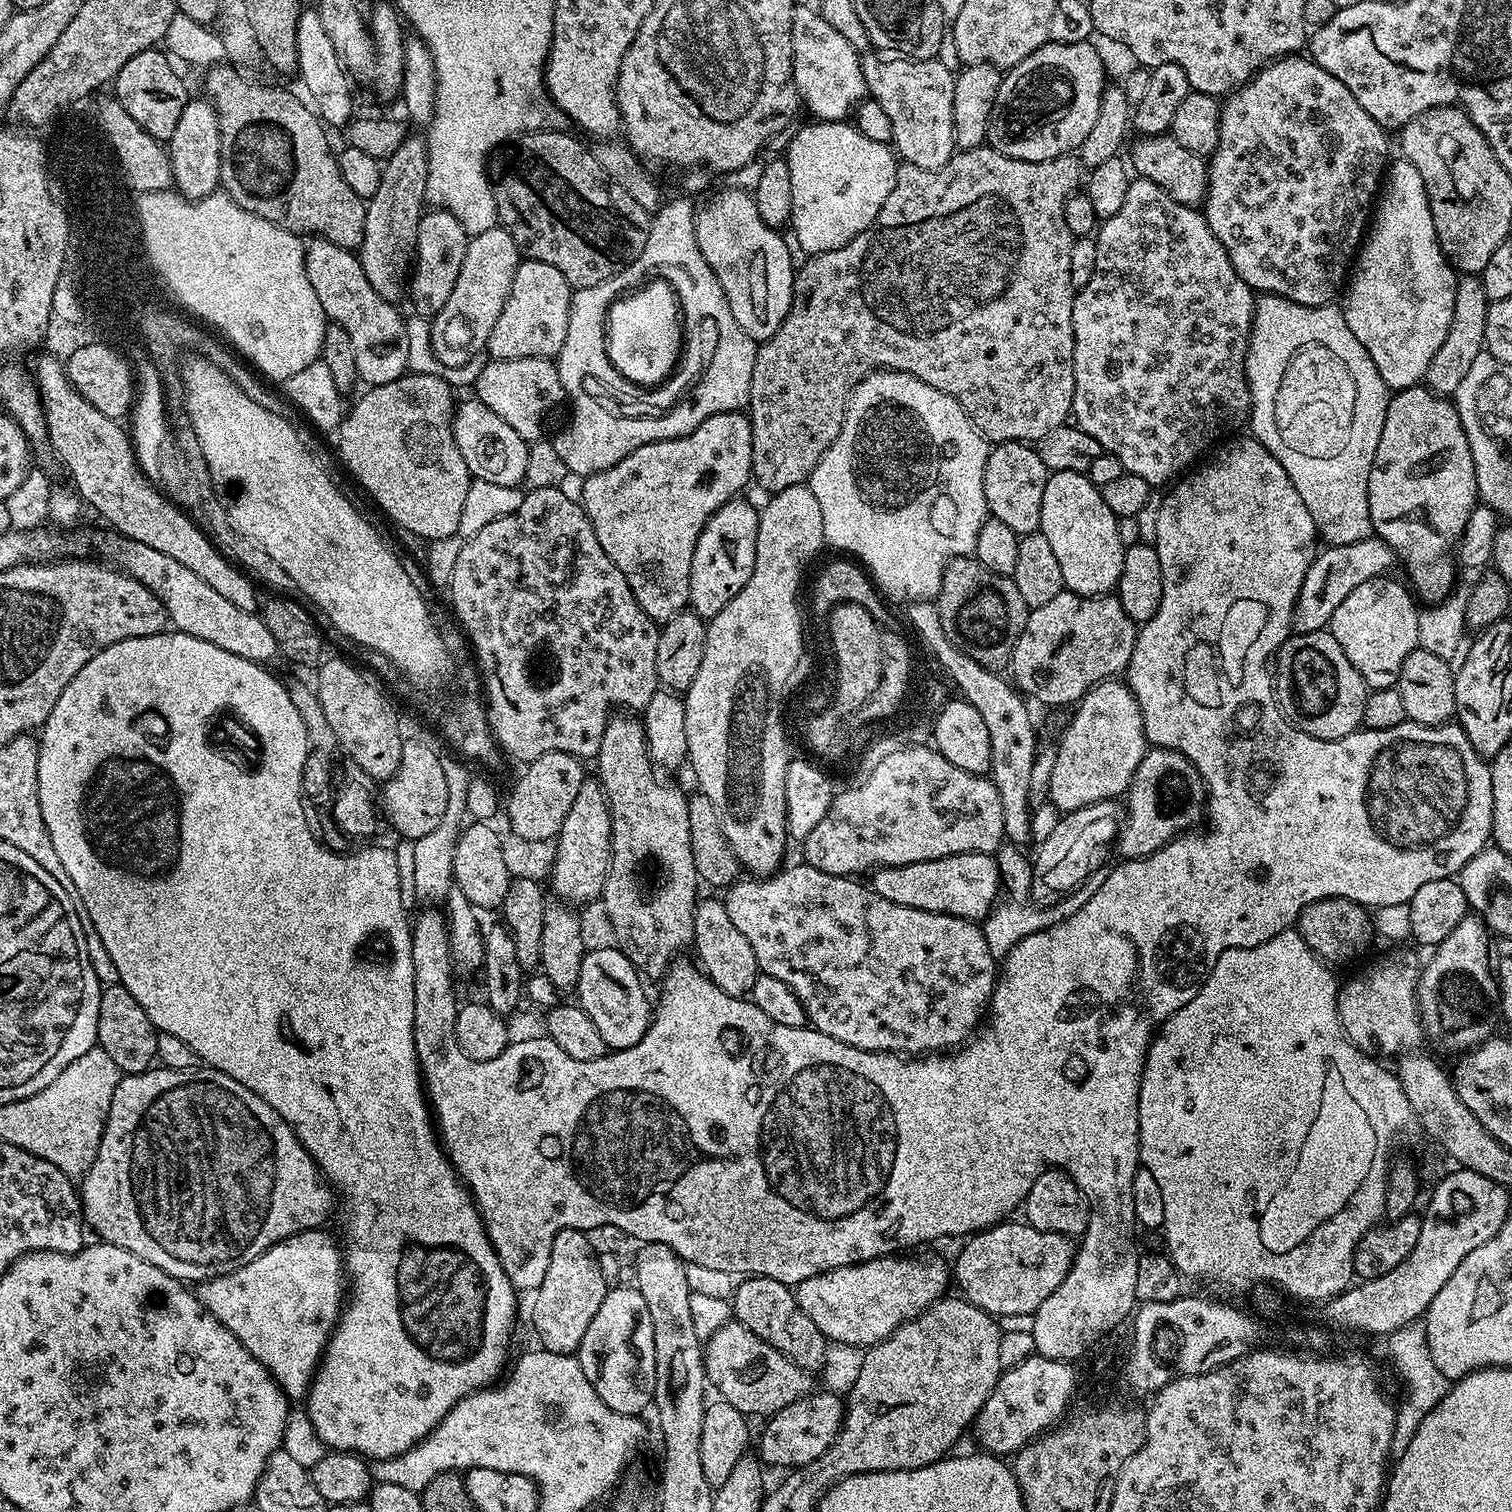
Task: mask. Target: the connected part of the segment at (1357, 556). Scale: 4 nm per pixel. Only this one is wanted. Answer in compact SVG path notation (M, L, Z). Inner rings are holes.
M1379 538L1349 544L1333 544L1317 551L1310 570L1306 570L1302 590L1296 599L1296 608L1292 611L1293 629L1297 633L1325 631L1331 625L1334 610L1338 610L1340 603L1352 591L1358 590L1362 582L1370 582L1374 578L1391 573L1392 563L1397 563L1397 560L1392 547Z

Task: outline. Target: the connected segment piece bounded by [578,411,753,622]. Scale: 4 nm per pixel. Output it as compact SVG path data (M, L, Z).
M743 411L727 412L706 418L698 430L682 438L638 446L622 462L587 477L578 500L594 526L594 534L598 534L602 550L622 570L638 606L652 620L663 622L689 607L690 562L694 562L694 546L706 522L723 504L737 499L752 479L752 423Z

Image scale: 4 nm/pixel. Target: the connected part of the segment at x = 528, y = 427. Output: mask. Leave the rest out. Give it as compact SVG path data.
M547 356L514 358L513 360L489 359L481 367L474 385L475 399L481 400L498 418L503 418L512 429L529 442L537 441L545 435L544 419L548 411L559 400L565 399L562 378L555 363Z

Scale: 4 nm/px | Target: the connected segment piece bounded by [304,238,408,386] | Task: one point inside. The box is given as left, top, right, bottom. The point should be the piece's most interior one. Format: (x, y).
(378, 333)

